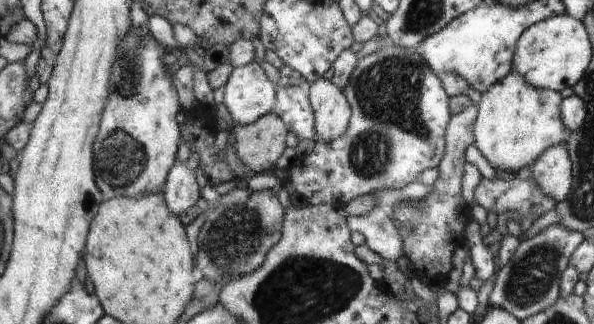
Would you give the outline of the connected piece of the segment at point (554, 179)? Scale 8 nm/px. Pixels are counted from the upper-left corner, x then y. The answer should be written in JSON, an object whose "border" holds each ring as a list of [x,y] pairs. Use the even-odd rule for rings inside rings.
{"border":[[[566,145],[549,147],[530,168],[543,195],[556,204],[571,193],[574,185],[573,161]]]}

